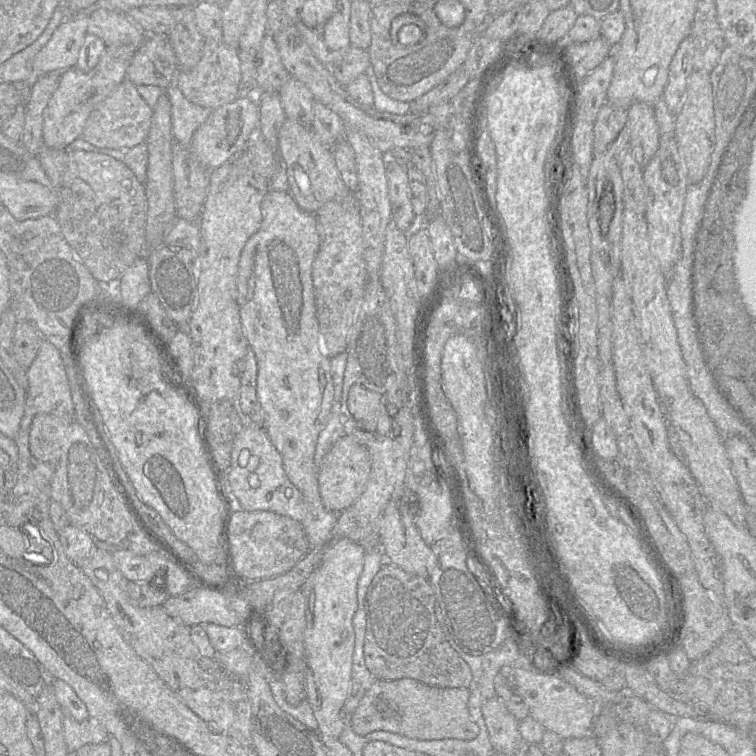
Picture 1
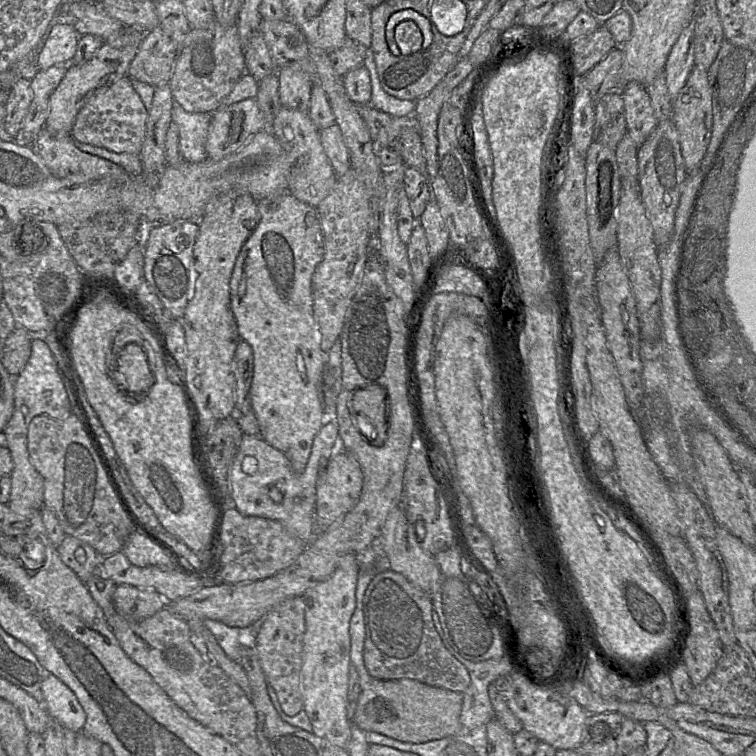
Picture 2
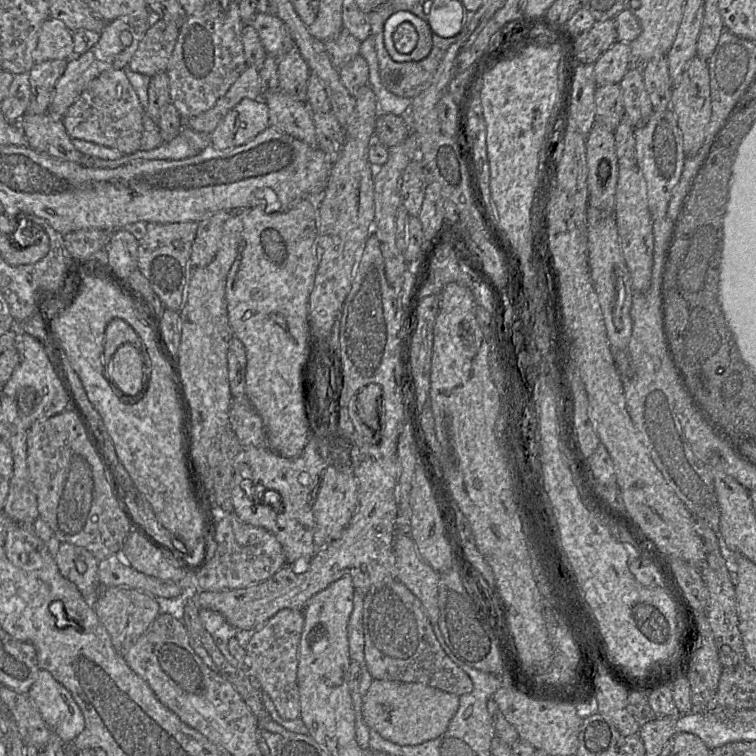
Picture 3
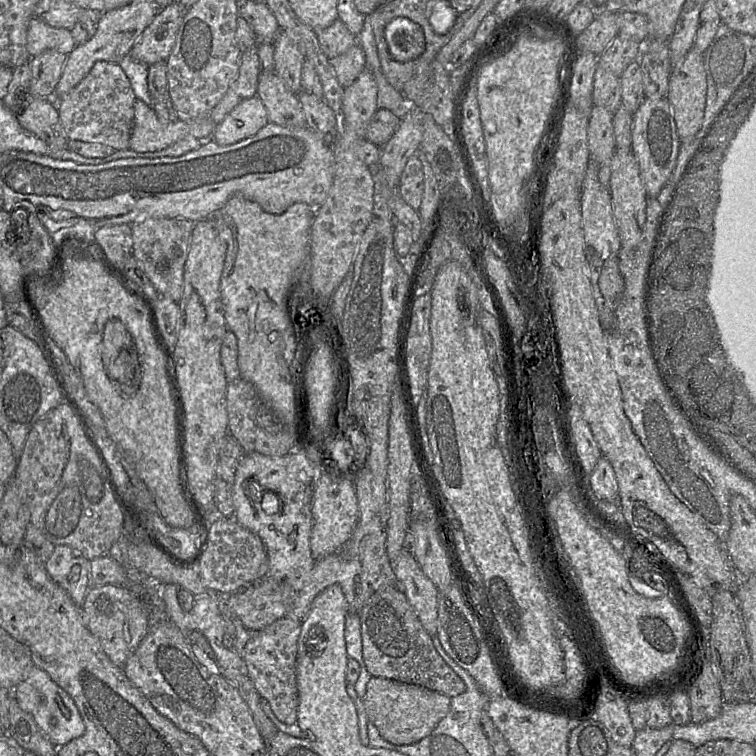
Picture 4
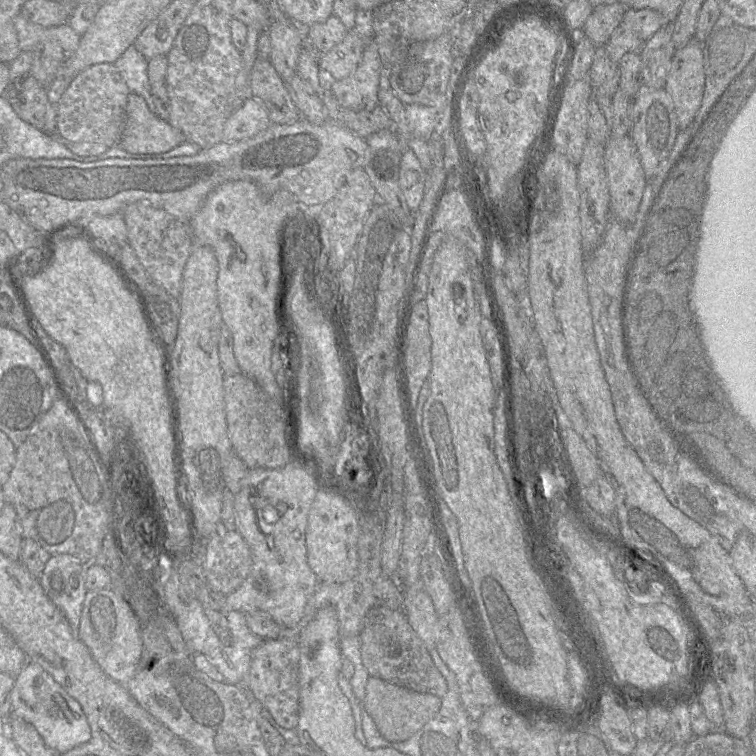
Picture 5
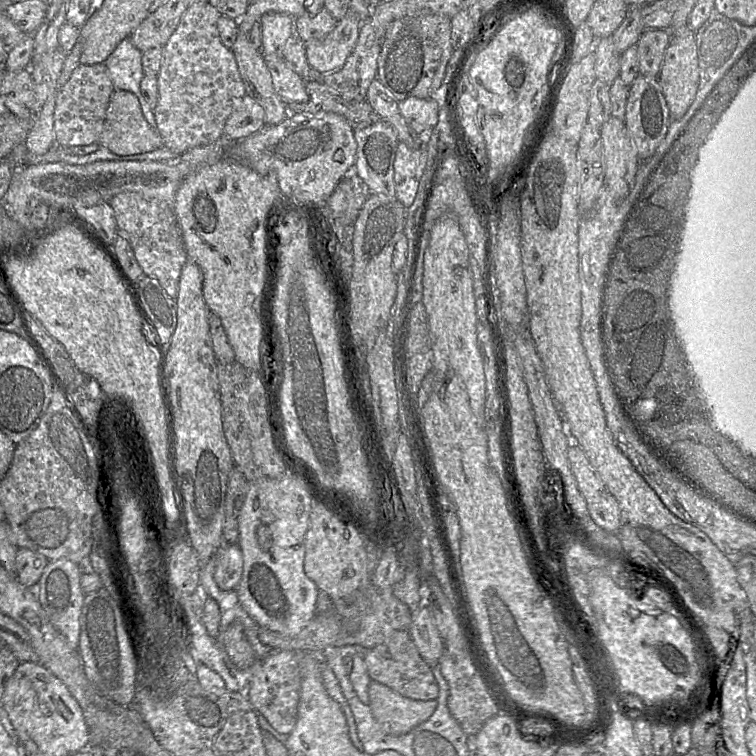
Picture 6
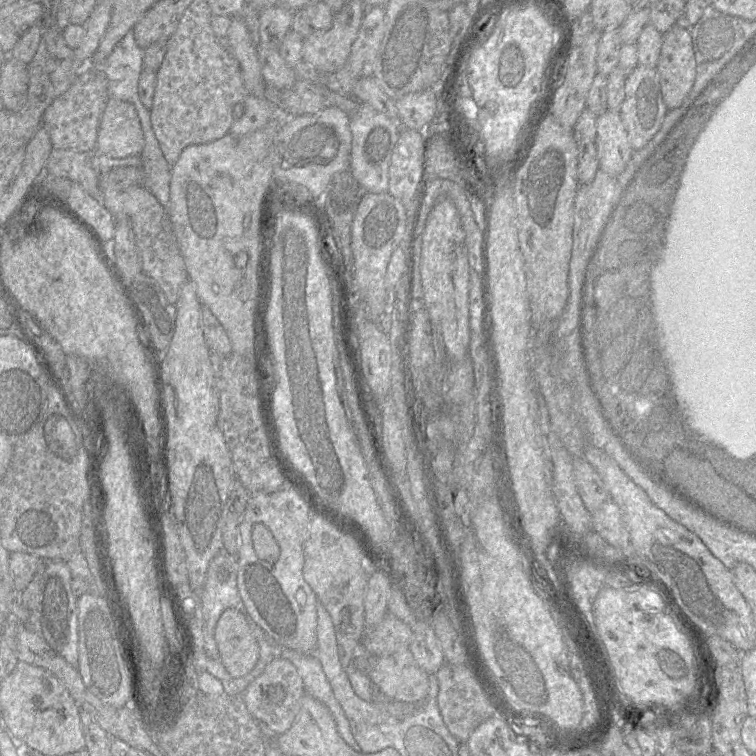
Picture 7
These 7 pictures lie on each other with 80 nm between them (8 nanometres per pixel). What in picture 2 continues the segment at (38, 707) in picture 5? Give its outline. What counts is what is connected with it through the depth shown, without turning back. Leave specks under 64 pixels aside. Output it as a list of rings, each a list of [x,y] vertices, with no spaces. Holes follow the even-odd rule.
[[[53,674],[46,677],[41,685],[42,704],[50,717],[64,728],[82,731],[86,713],[73,691]]]

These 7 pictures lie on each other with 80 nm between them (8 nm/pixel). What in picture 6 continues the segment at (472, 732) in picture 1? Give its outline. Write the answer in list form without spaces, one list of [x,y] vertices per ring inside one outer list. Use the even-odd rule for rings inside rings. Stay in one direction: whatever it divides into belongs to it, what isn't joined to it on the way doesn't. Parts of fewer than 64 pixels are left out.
[[[372,681],[368,686],[369,707],[385,733],[406,734],[426,721],[437,707],[436,700],[413,700],[401,696],[388,686]]]

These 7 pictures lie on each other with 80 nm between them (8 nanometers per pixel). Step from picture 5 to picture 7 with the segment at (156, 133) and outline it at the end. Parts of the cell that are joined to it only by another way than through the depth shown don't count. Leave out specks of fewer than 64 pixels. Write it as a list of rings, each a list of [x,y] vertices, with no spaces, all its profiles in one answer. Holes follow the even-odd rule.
[[[110,97],[98,129],[98,153],[112,158],[140,156],[144,144],[144,134],[135,106]]]

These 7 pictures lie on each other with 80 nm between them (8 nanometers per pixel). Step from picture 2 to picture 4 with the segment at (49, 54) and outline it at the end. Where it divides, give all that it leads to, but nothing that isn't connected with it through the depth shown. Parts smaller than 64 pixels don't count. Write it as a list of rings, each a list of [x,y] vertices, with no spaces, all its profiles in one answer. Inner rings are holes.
[[[35,17],[31,18],[26,43],[30,58],[46,50],[56,50],[68,56],[75,47],[71,30],[53,27]]]

